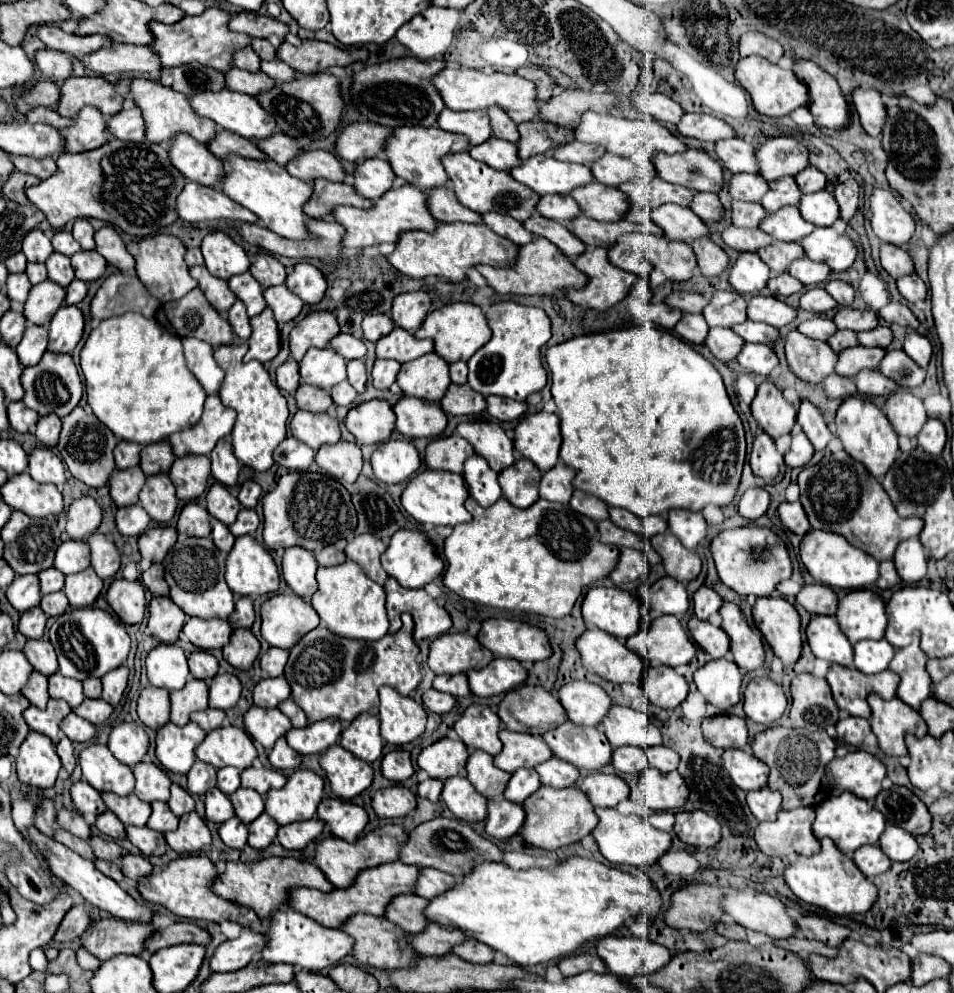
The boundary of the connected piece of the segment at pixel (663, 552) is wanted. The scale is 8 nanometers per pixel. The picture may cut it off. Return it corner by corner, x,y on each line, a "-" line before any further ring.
671,531
655,535
649,541
651,541
653,549
661,555
667,575
671,575
673,579
677,579
681,583
689,583
691,579
695,579
701,573
699,555
695,551
689,551
687,547
683,547
683,543

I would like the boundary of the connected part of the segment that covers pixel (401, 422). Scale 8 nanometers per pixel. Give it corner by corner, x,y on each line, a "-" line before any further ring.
403,397
393,407
397,415
395,429
413,439
413,437
439,437
447,427
447,415
441,411
439,403
429,403
417,397

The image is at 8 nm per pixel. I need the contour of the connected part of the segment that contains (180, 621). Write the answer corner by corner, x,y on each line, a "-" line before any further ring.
153,597
149,603
149,631
161,643
175,643
181,627
185,625
185,613
169,597

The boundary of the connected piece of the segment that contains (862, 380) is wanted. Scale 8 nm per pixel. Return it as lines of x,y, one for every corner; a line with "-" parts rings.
865,369
865,371
859,371
855,377
853,377
853,383
857,385
857,391
861,395
889,395
897,389
897,385
883,377
877,369

